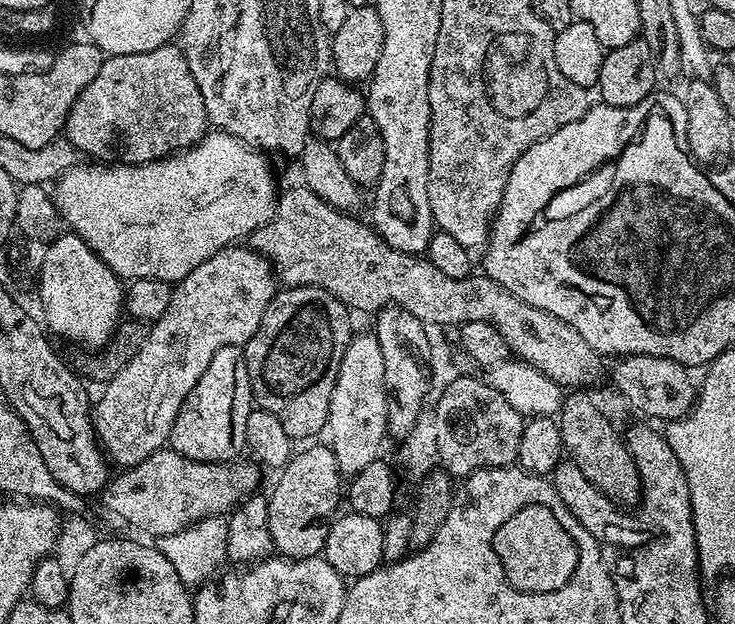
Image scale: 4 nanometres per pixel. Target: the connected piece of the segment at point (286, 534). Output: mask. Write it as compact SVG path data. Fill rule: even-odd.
M313 443L305 452L297 451L292 459L279 469L272 496L267 497L270 522L268 529L273 549L289 560L305 560L320 556L334 517L336 507L342 504L342 473L338 458L327 443Z

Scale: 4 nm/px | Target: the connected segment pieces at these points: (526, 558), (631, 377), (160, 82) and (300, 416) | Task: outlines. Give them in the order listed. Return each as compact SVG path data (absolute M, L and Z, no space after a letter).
M546 502L516 504L514 518L510 518L498 533L498 538L494 538L494 546L498 546L498 556L502 557L508 578L518 582L519 588L544 590L546 584L543 572L544 560L540 557L540 551L543 550L544 544L557 544L562 550L572 550L572 542L568 538L570 534L574 534L577 527L576 520L564 504L563 506L552 506Z
M634 355L625 356L615 361L616 369L612 372L612 380L616 383L616 388L629 400L630 403L644 415L643 417L661 422L669 420L680 420L682 417L688 415L696 402L698 395L698 388L696 382L693 382L690 375L691 371L678 361L668 359L665 356L658 355Z
M169 42L149 52L104 59L98 74L94 74L94 82L78 94L64 123L63 135L75 146L77 153L84 155L85 152L88 155L85 157L93 161L116 162L121 159L120 152L124 152L123 163L145 164L199 144L209 128L202 90L198 90L198 82L194 82L194 74L190 74L184 51Z
M288 286L285 287L283 290L277 291L276 295L273 296L272 301L270 302L270 306L266 306L266 314L262 314L262 322L258 326L258 330L250 337L247 344L243 345L244 357L246 358L246 370L250 374L250 386L252 387L252 394L255 403L261 408L270 410L270 414L274 414L278 418L278 422L282 422L282 426L286 426L286 434L288 436L291 436L293 441L300 442L300 440L308 439L308 441L311 441L313 438L316 438L311 438L311 436L316 436L319 434L319 432L323 433L328 427L328 415L330 414L330 398L334 394L334 386L336 385L336 379L338 378L338 370L342 366L342 358L346 354L346 346L349 342L351 342L354 335L354 329L352 329L352 320L350 317L348 317L348 315L350 315L350 309L348 305L344 304L338 298L334 298L334 294L330 294L326 290L322 290L321 288L315 288L314 286L302 286L301 288L293 288L291 286Z

